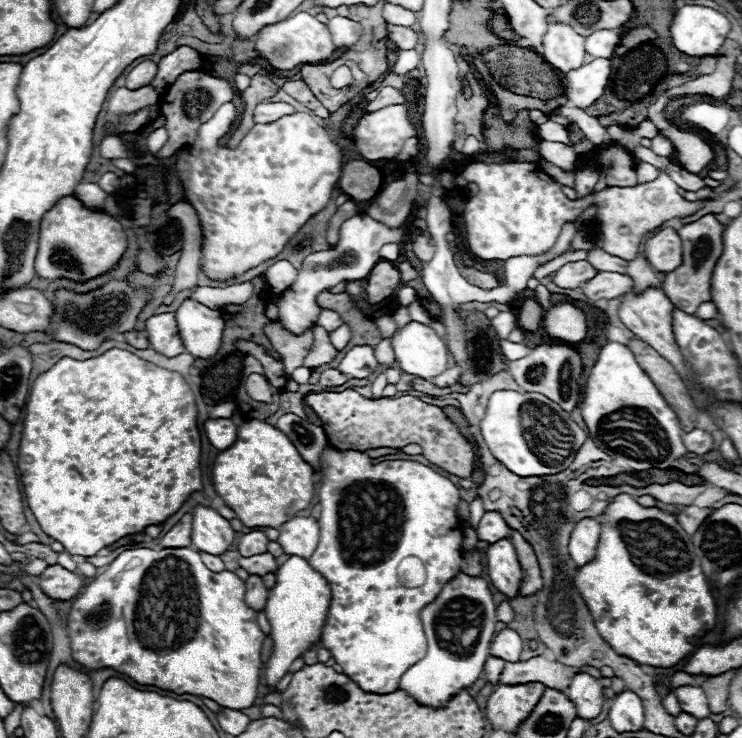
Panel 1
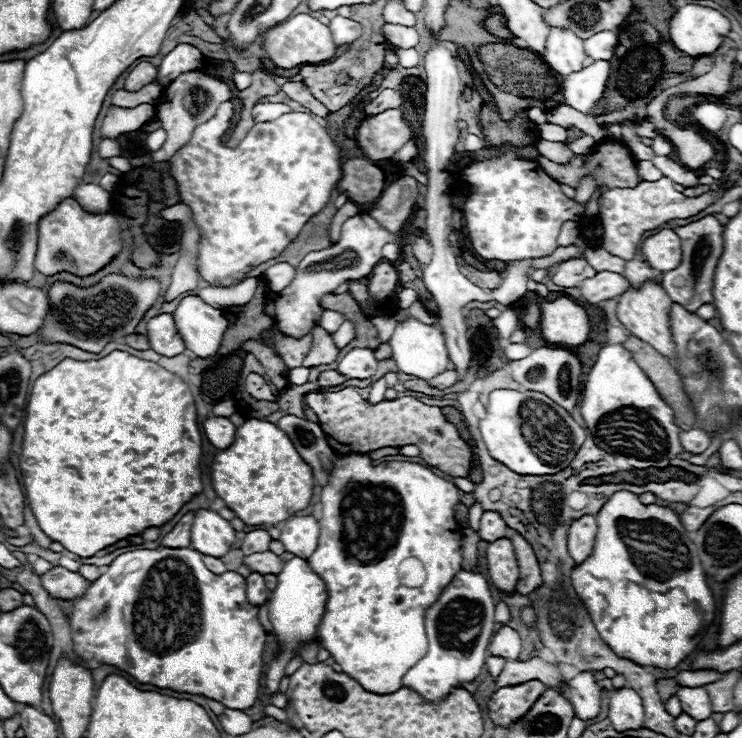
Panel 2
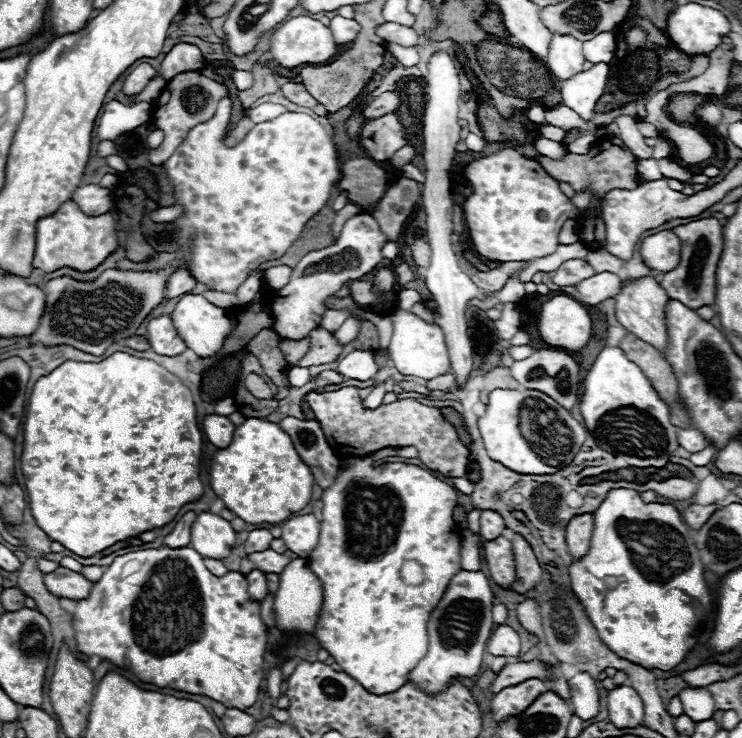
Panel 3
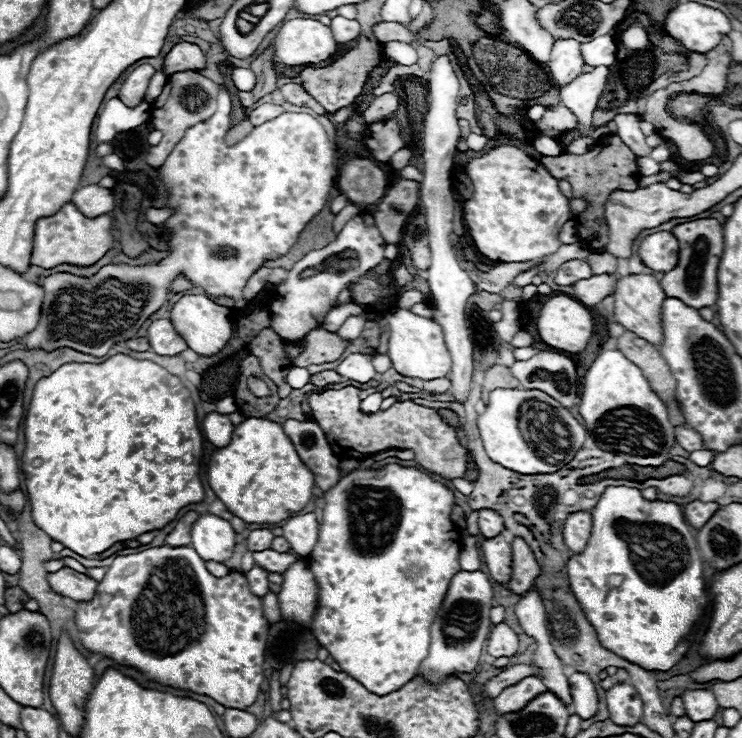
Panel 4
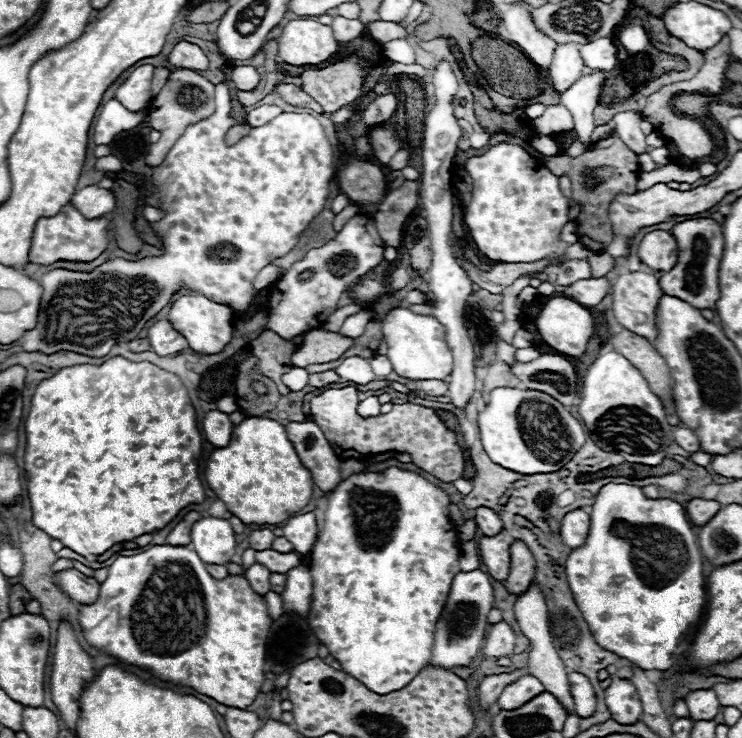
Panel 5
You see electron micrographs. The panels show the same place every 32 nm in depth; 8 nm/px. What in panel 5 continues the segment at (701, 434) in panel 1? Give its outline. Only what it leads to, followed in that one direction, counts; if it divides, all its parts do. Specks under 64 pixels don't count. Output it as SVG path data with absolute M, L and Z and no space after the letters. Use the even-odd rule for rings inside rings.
M676 426L674 438L676 438L676 444L678 444L680 448L684 448L686 452L696 452L696 450L700 450L700 440L698 440L698 436L696 436L690 428Z

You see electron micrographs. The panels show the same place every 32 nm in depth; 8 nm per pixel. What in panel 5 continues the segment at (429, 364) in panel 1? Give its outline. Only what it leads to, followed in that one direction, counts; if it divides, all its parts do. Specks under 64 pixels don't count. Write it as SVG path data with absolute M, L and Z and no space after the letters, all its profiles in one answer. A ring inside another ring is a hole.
M394 308L382 320L388 358L398 376L410 380L444 380L452 372L452 352L446 346L444 326L432 316L420 316L408 308Z

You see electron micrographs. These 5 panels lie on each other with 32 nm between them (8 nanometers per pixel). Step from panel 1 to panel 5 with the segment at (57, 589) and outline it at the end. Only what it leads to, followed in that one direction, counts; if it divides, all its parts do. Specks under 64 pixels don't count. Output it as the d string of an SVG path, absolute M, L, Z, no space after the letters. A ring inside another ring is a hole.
M72 568L62 570L62 572L56 572L54 584L64 594L68 594L72 600L76 600L80 604L94 602L98 598L98 590L100 590L100 582L96 582L94 578L84 576L82 572L72 570Z

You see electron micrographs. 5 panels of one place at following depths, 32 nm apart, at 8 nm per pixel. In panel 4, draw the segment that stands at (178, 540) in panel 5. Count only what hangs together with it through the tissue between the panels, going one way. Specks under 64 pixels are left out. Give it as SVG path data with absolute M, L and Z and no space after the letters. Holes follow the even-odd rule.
M188 512L184 514L176 528L166 536L166 544L168 546L188 546L190 544L190 528L192 528L192 522L196 522L198 514L196 512Z

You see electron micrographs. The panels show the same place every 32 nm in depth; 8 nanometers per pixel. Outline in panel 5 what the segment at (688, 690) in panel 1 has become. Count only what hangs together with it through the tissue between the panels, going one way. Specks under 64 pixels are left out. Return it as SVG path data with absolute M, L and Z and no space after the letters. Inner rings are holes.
M694 690L684 698L690 718L698 720L712 720L720 712L720 702L712 690Z

